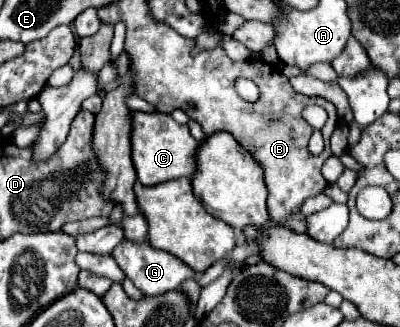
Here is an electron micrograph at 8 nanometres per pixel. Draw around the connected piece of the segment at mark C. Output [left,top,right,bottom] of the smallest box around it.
[131,111,197,185]

